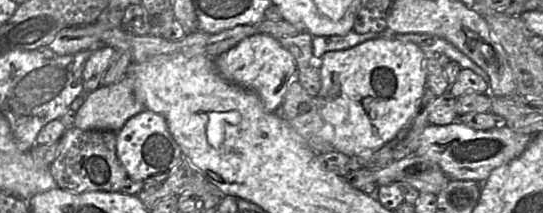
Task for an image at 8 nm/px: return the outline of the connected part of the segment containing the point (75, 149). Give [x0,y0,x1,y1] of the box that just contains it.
[50,127,128,193]

